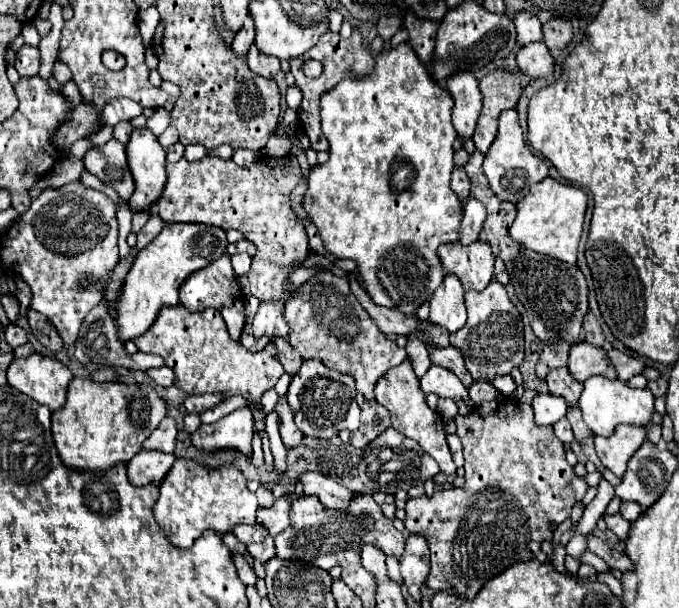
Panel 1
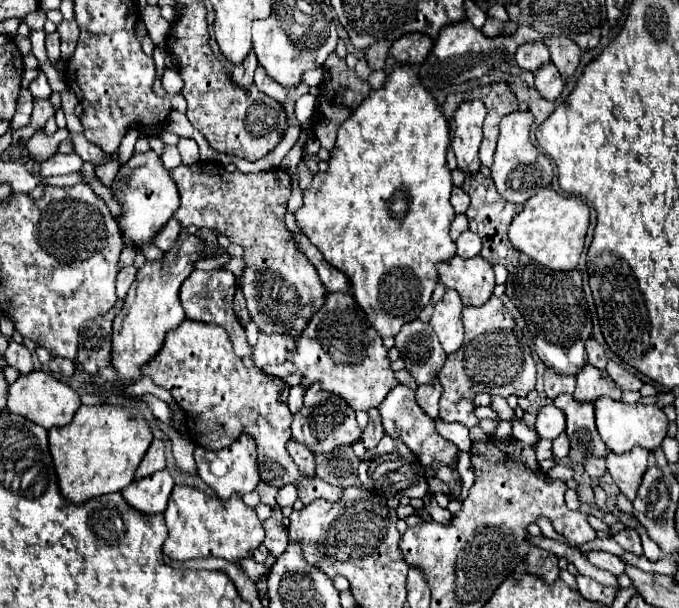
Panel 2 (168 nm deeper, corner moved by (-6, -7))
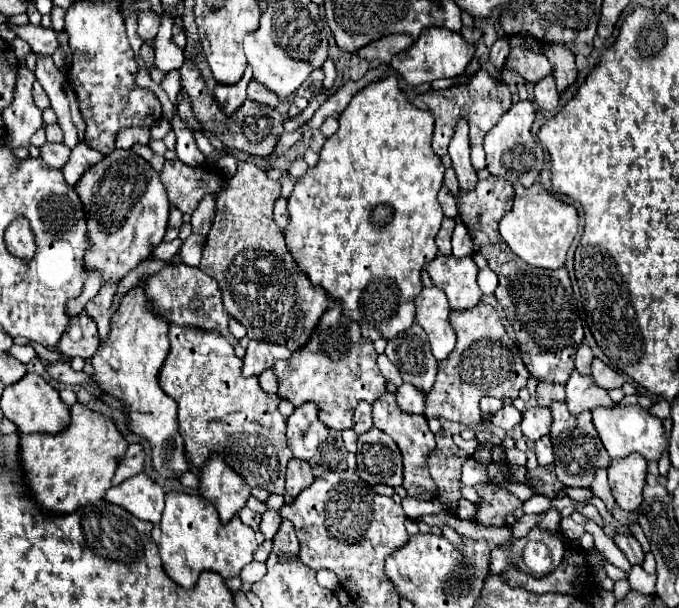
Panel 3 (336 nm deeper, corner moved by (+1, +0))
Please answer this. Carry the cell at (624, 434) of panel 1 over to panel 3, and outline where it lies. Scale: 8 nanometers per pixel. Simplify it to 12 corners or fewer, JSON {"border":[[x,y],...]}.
{"border":[[644,457],[612,461],[608,481],[622,511],[638,511],[646,483]]}

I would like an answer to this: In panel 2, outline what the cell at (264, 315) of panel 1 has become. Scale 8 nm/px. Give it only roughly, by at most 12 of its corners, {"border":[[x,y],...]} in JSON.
{"border":[[259,334],[253,348],[257,368],[285,362],[295,348],[289,334]]}

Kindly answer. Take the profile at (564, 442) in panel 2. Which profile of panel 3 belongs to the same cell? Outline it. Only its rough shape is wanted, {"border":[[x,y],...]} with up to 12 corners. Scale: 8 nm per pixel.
{"border":[[550,437],[536,441],[538,465],[552,465]]}

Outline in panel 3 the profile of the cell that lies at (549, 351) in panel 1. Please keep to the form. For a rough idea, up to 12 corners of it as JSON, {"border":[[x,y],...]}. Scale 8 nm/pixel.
{"border":[[538,383],[536,401],[550,407],[564,401],[564,387]]}

